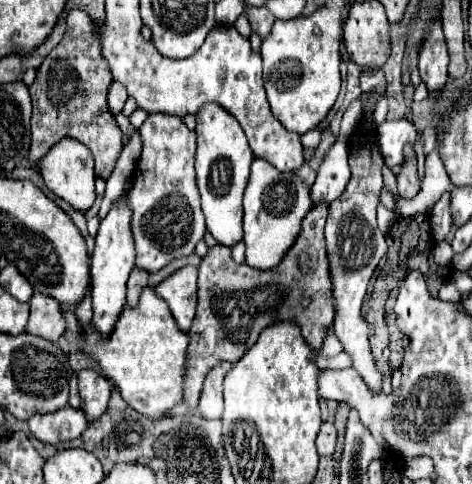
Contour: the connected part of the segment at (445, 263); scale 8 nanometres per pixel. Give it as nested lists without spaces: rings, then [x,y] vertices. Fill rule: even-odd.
[[[438,242],[436,248],[434,248],[434,260],[438,266],[442,268],[448,268],[452,266],[452,258],[454,258],[454,250],[448,242]]]

